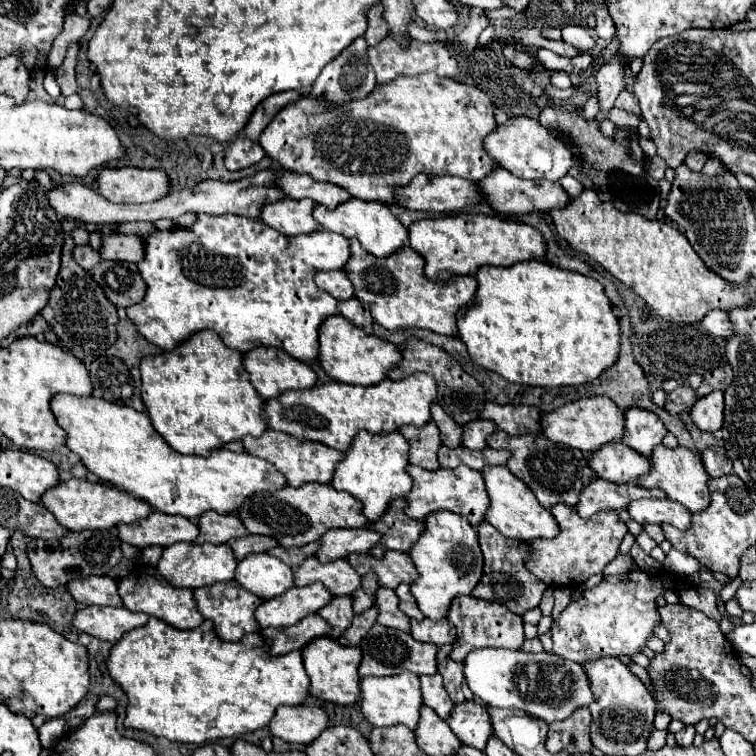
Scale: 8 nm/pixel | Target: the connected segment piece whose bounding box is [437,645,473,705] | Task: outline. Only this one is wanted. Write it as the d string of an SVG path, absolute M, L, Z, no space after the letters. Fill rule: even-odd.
M443 645L437 653L437 663L439 663L439 673L443 675L443 683L445 689L449 691L451 699L455 705L471 701L473 693L469 691L467 683L465 683L465 675L463 675L463 663L457 663L449 657L451 653L451 645Z

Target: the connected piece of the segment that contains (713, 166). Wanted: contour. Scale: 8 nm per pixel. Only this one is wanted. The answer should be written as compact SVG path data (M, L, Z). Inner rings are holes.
M709 156L701 172L705 175L713 176L721 175L721 173L725 173L727 171L728 169L719 159Z

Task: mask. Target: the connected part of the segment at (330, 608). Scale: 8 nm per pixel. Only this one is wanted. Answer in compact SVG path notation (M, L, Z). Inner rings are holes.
M345 595L345 597L333 597L329 605L325 605L319 615L333 627L329 637L337 639L345 627L349 627L349 623L353 621L355 613L353 613L353 597Z

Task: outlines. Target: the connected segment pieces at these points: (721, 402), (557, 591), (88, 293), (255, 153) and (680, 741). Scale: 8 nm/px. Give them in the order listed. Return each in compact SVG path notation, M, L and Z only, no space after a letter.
M713 391L701 399L697 399L697 403L691 407L691 417L693 423L701 429L701 431L717 431L723 425L723 407L725 407L725 399L723 399L723 391Z
M571 587L554 588L555 603L551 613L553 622L559 618L562 611L571 603L571 592Z
M63 219L63 231L65 231L65 245L61 255L61 271L57 277L57 283L49 295L47 307L41 311L41 315L47 319L47 323L53 327L57 337L65 343L67 351L71 351L75 357L79 357L85 365L89 365L93 359L101 357L115 341L117 341L117 307L105 299L105 293L101 291L101 285L93 281L93 277L75 263L73 249L75 241L71 237L77 223L71 219Z
M237 137L225 151L225 167L229 171L237 171L249 165L255 165L263 159L265 151L261 149L259 143L245 139L245 137Z
M687 725L683 731L675 733L675 739L677 739L677 745L681 747L687 747L693 743L693 737L695 737L695 727L693 725Z

